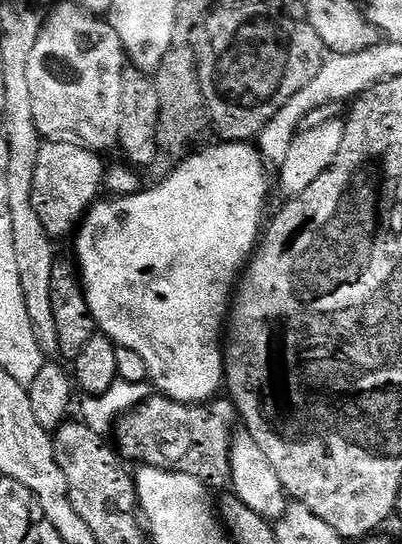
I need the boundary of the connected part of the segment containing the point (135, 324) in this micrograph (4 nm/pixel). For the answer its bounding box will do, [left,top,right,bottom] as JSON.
[75,143,269,405]

